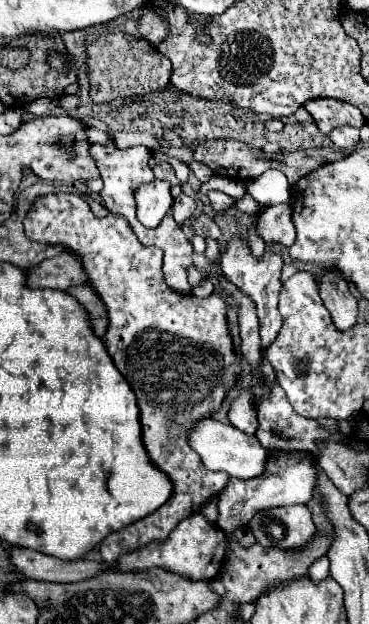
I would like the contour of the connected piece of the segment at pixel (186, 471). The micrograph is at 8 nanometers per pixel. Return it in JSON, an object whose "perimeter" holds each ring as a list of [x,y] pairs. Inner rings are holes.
{"perimeter":[[[67,192],[39,196],[29,208],[23,224],[27,238],[43,244],[65,246],[83,258],[83,266],[89,274],[89,280],[109,312],[109,328],[105,334],[107,352],[137,396],[145,450],[149,454],[151,464],[163,470],[173,484],[171,498],[159,510],[119,532],[111,532],[101,542],[101,556],[107,564],[111,564],[117,560],[117,556],[127,554],[139,546],[147,546],[151,540],[165,540],[183,518],[201,512],[203,506],[211,498],[215,498],[229,482],[229,474],[205,470],[199,456],[191,450],[191,446],[187,446],[187,430],[191,430],[191,422],[199,422],[199,418],[217,412],[227,392],[235,386],[235,382],[241,376],[241,366],[233,352],[233,340],[227,324],[227,304],[225,300],[221,300],[219,294],[213,294],[209,298],[197,298],[193,294],[179,294],[171,290],[165,284],[161,272],[163,250],[155,246],[143,246],[133,234],[131,226],[117,214],[107,214],[105,218],[93,216],[89,204],[81,196]]]}

